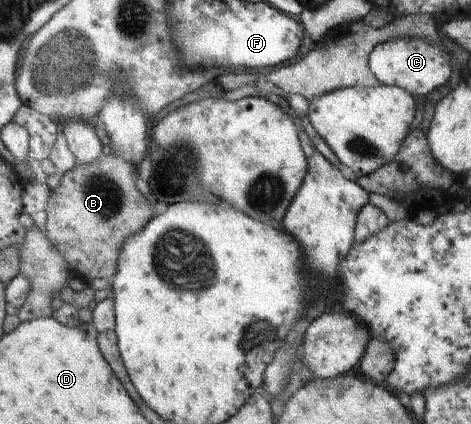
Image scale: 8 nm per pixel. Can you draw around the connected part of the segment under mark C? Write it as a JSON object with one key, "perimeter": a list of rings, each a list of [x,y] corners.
{"perimeter":[[[422,38],[388,40],[374,46],[367,57],[369,70],[375,74],[380,84],[393,85],[405,89],[409,94],[426,95],[436,87],[444,85],[450,77],[448,54],[443,45],[432,46]]]}

